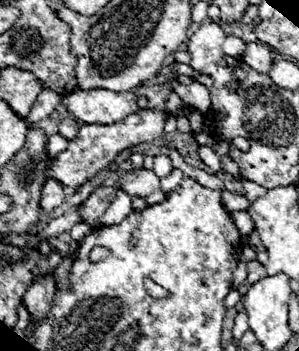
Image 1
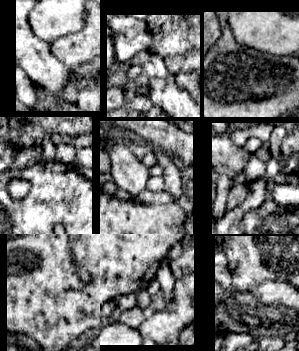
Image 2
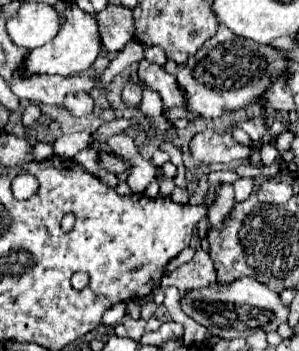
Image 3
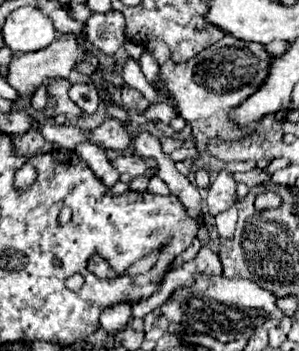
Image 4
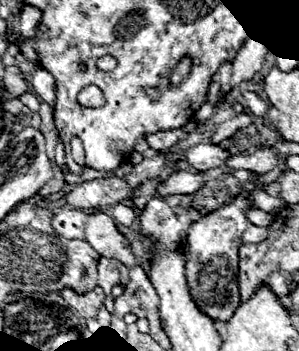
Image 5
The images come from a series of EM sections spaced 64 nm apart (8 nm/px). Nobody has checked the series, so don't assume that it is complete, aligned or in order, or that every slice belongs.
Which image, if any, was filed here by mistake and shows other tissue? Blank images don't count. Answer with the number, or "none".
none

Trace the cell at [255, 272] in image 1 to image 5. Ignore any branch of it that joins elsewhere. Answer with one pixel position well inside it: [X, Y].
[16, 83]

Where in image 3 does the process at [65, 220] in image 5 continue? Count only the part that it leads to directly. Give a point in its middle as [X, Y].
[219, 215]

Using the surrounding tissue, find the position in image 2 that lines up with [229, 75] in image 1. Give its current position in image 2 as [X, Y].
[291, 180]

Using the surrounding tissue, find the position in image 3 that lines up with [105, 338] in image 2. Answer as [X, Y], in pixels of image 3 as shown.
[111, 345]

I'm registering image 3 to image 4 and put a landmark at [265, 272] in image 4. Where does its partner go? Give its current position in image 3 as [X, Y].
[265, 270]

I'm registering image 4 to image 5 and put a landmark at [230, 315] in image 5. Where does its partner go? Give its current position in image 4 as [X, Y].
[245, 45]

